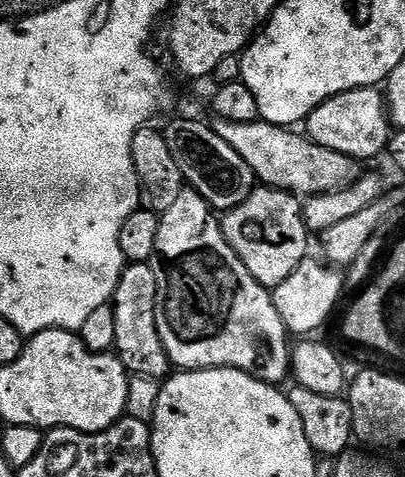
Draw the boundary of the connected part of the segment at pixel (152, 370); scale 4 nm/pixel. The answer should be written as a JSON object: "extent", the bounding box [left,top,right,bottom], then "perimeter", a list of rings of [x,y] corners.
{"extent":[111,263,171,381],"perimeter":[[[129,263],[115,289],[111,306],[115,313],[115,354],[130,376],[142,375],[158,381],[170,374],[171,364],[159,341],[159,329],[155,325],[157,304],[157,272],[149,263]]]}

